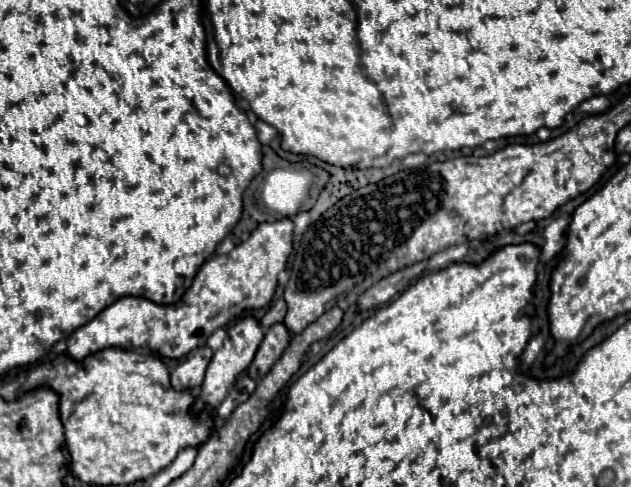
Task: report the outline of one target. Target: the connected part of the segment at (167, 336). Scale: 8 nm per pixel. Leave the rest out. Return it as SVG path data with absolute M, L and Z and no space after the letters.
M280 219L258 225L250 237L236 245L228 255L210 257L192 281L192 287L174 305L156 305L144 297L122 297L106 307L94 321L82 325L68 337L68 353L82 359L106 347L120 349L152 349L164 357L180 359L202 347L218 327L226 327L246 309L266 307L278 287L278 273L284 271L292 253L294 221Z

